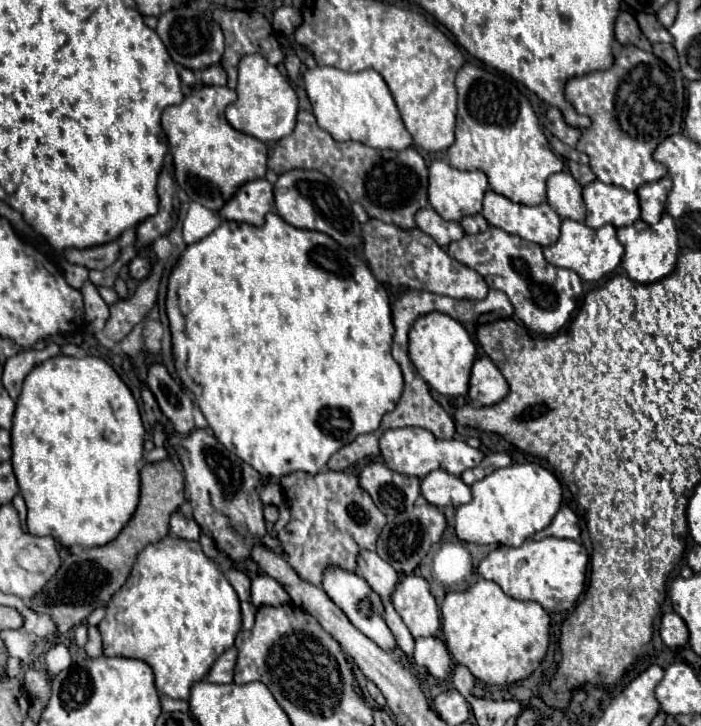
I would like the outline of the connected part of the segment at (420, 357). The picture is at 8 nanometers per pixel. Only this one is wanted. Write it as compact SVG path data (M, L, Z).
M428 313L418 317L410 329L410 359L422 379L438 393L448 397L466 395L470 369L476 359L476 345L460 321L446 313Z

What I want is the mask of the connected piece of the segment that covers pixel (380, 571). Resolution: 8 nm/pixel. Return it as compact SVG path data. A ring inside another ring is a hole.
M362 551L360 553L360 577L366 579L366 583L382 597L390 599L394 593L394 587L398 583L398 573L392 565L388 565L384 559L378 557L374 551Z

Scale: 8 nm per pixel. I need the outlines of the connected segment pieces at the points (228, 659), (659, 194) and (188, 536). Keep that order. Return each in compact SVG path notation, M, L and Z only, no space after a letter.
M230 647L224 655L220 655L220 659L216 659L216 663L212 665L212 669L206 675L206 679L210 683L232 683L234 667L236 667L236 657L238 657L238 649Z
M664 177L660 181L646 183L636 191L638 199L640 199L640 211L642 211L640 217L642 217L642 221L646 221L650 225L660 221L670 187L672 187L672 181L668 177Z
M176 511L170 515L170 531L186 541L198 541L200 527L192 517L186 517L182 511Z

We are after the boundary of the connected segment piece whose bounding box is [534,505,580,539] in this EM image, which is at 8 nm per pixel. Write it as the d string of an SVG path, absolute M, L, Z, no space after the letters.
M562 505L560 511L554 515L552 523L538 531L534 539L544 539L544 537L560 537L560 539L578 539L580 537L580 527L578 527L578 517L576 513L568 507Z

